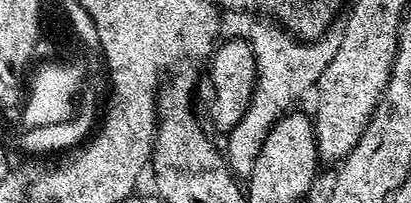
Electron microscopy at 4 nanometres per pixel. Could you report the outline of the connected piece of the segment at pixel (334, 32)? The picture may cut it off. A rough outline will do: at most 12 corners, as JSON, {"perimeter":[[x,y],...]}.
{"perimeter":[[344,26],[316,41],[288,31],[247,38],[255,89],[227,132],[225,162],[248,180],[267,133],[316,88]]}

